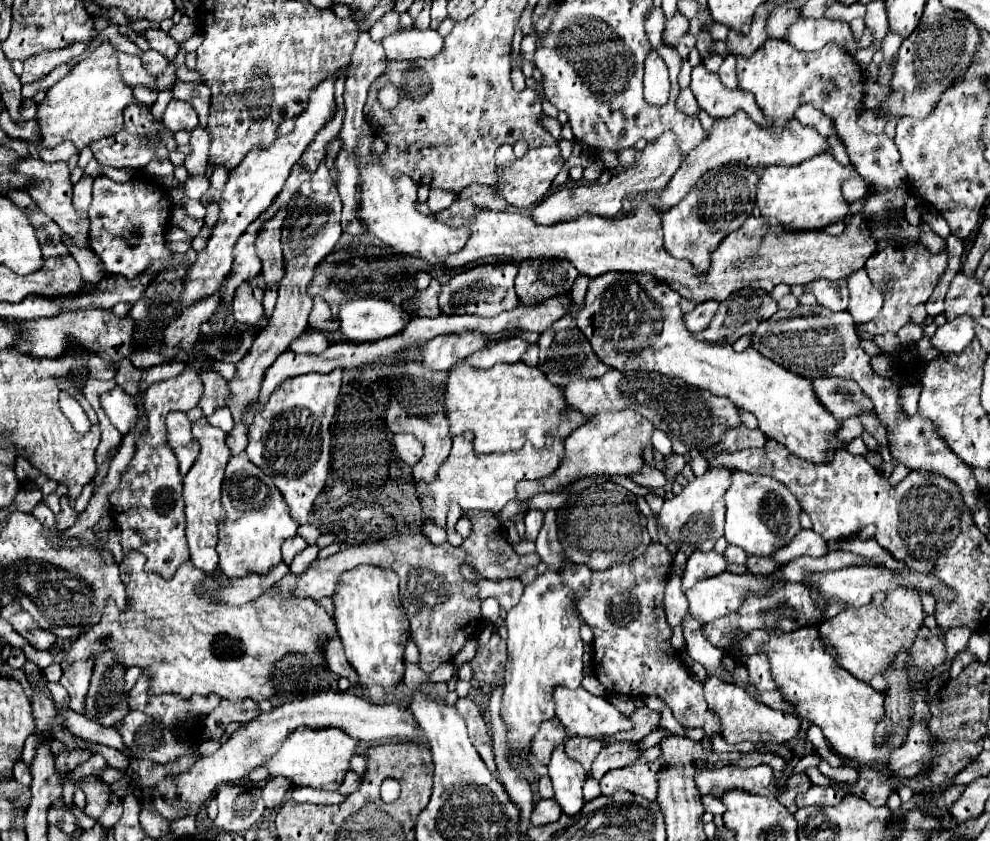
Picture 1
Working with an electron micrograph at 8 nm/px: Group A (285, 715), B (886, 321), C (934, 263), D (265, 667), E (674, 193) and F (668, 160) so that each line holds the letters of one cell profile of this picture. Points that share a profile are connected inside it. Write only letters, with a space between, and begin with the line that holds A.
A
B C
D
E
F

